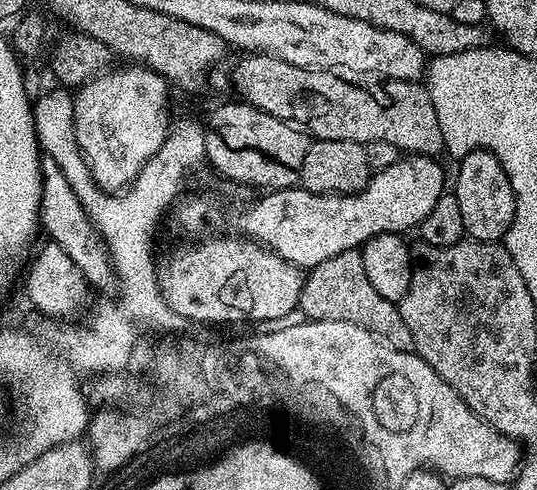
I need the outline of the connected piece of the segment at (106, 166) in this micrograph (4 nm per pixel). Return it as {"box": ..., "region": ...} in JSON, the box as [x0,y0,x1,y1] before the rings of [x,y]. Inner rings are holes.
{"box":[74,64,172,192],"region":[[[126,64],[123,70],[107,69],[90,79],[84,85],[77,87],[74,94],[74,131],[76,144],[101,190],[121,192],[130,183],[138,179],[140,168],[164,144],[170,133],[172,117],[170,118],[170,90],[165,78],[155,70],[141,64]]]}

